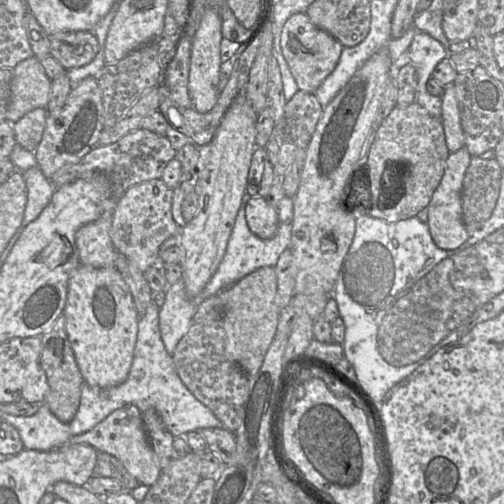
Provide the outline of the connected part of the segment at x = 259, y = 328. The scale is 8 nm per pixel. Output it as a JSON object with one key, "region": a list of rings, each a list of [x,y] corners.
{"region":[[[272,266],[261,267],[216,294],[221,300],[226,334],[225,355],[248,376],[256,376],[272,343],[279,321],[276,304],[277,276]]]}

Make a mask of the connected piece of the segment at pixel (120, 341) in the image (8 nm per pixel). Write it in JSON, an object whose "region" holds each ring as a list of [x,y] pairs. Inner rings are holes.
{"region":[[[80,264],[69,280],[63,312],[67,337],[84,382],[97,388],[123,383],[134,357],[139,316],[119,271]]]}

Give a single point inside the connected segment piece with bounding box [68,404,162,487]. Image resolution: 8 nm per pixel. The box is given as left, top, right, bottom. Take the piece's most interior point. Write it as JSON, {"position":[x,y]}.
{"position":[122,434]}

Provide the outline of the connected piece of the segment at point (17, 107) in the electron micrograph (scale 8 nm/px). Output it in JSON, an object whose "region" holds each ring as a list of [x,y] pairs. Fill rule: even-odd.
{"region":[[[34,55],[18,63],[12,73],[6,111],[6,120],[9,123],[17,122],[36,108],[46,109],[51,89],[51,80]]]}

